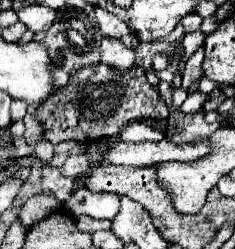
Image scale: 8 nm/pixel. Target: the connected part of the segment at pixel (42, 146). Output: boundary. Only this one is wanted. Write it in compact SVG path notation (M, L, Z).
M40 137L40 139L36 141L36 145L34 145L34 147L36 147L36 157L38 157L44 165L48 165L48 161L50 161L50 159L52 159L52 155L54 155L54 145Z

